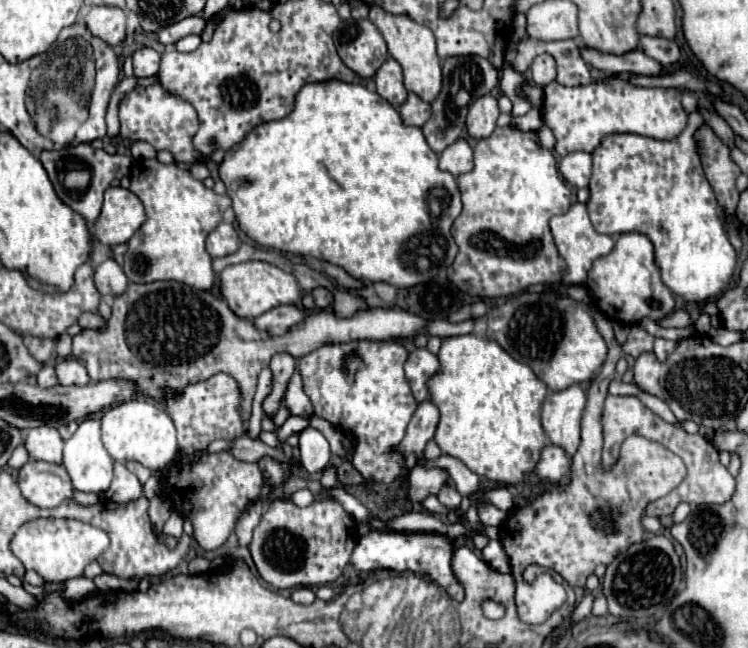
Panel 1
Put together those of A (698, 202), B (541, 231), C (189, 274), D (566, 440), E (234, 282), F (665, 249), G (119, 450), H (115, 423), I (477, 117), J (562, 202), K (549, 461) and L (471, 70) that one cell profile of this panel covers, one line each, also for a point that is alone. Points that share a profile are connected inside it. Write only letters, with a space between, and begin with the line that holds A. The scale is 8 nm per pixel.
A F
B J
C
D
E
G H
I
K
L

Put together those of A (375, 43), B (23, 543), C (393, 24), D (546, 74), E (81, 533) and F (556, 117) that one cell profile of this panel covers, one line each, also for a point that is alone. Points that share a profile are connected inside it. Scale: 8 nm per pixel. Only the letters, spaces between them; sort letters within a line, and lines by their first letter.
A
B E
C
D
F

